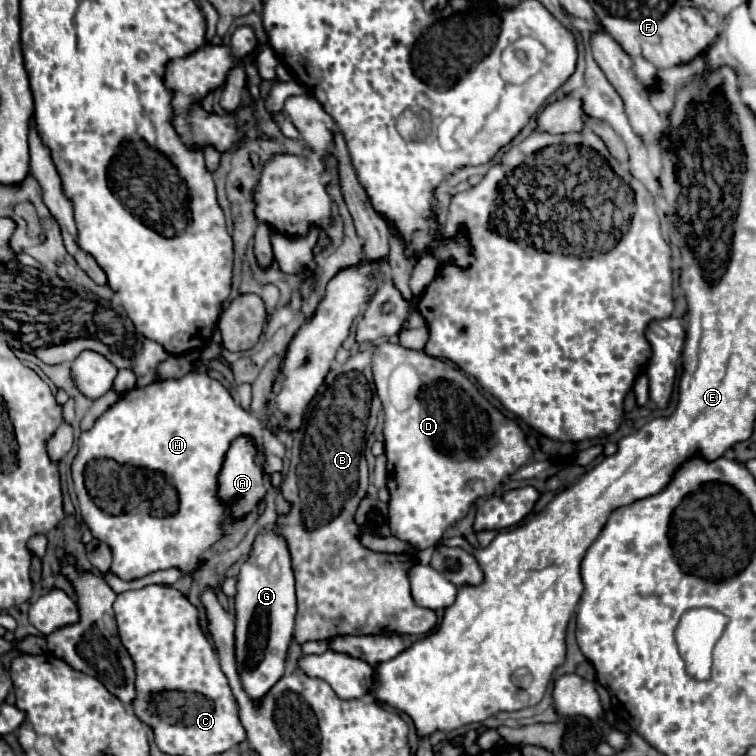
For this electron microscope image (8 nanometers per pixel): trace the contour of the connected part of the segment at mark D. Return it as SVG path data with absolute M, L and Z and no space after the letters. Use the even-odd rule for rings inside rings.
M384 343L374 351L372 371L376 391L384 407L390 529L394 537L408 541L414 549L422 551L436 545L450 525L464 519L478 497L492 495L502 479L526 465L532 457L532 449L526 443L526 435L520 425L486 401L458 367L454 369L442 359L428 357L424 351ZM402 363L412 365L426 387L426 391L420 391L424 393L424 397L420 397L424 401L418 401L416 409L408 407L400 411L390 407L388 379Z

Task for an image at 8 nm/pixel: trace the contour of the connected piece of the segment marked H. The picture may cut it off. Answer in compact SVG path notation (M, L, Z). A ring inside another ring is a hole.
M188 373L180 379L164 379L150 383L146 387L134 387L120 395L120 399L94 423L90 431L84 431L78 439L78 453L72 463L74 491L80 503L82 521L88 525L92 535L106 543L114 555L110 571L124 581L134 581L160 569L176 567L184 575L192 575L202 565L202 553L224 537L222 521L228 515L228 503L218 497L218 473L224 465L224 457L230 443L238 437L252 437L260 455L264 455L262 445L262 423L234 403L228 389L212 379L208 373ZM106 425L112 425L112 459L124 467L138 467L146 473L160 473L170 479L178 493L178 511L166 517L152 517L151 504L147 499L132 499L122 515L104 513L88 495L84 487L84 467L92 459L106 459Z

